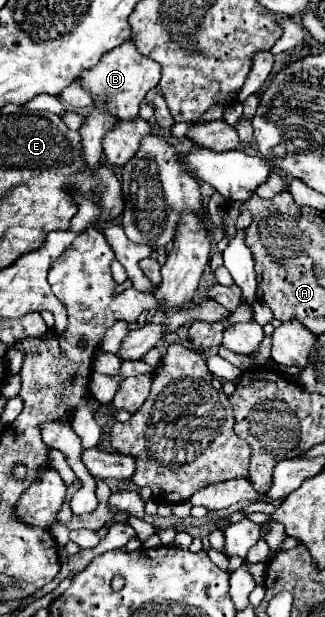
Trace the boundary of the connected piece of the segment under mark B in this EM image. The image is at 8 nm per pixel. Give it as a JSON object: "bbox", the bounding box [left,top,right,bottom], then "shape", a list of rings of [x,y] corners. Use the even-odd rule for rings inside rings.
{"bbox":[77,41,159,119],"shape":[[[125,41],[117,49],[103,55],[103,59],[91,71],[83,71],[83,75],[77,81],[93,95],[93,103],[101,111],[107,111],[117,119],[133,119],[139,113],[139,103],[145,99],[149,89],[159,85],[159,79],[159,63],[155,63],[149,57],[143,57],[131,41]]]}

